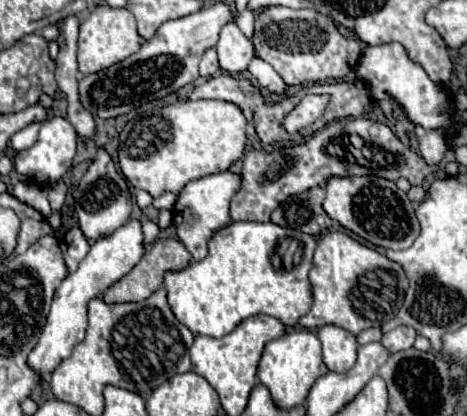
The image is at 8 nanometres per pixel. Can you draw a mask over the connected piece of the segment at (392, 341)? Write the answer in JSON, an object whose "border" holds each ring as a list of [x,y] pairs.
{"border":[[[400,325],[392,331],[388,331],[384,337],[382,337],[382,345],[390,351],[390,353],[398,353],[398,351],[404,351],[404,349],[410,349],[414,345],[414,339],[416,339],[416,331],[412,327],[406,327],[406,325]]]}

